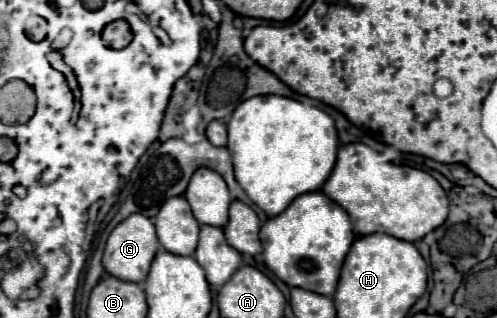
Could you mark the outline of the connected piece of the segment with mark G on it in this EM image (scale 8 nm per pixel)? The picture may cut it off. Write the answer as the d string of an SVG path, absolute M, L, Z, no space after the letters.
M133 213L131 217L121 221L111 231L107 245L105 245L105 253L103 253L103 267L109 275L113 275L121 281L141 283L141 281L145 281L145 277L149 273L149 265L151 265L157 249L159 249L159 241L155 235L155 225L145 215Z

